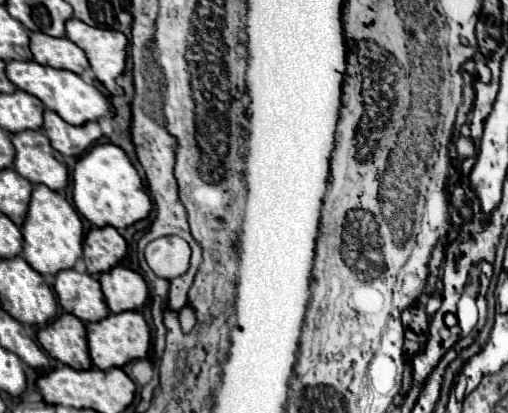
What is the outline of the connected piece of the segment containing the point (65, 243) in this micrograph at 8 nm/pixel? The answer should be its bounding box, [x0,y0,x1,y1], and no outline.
[21,185,83,275]

